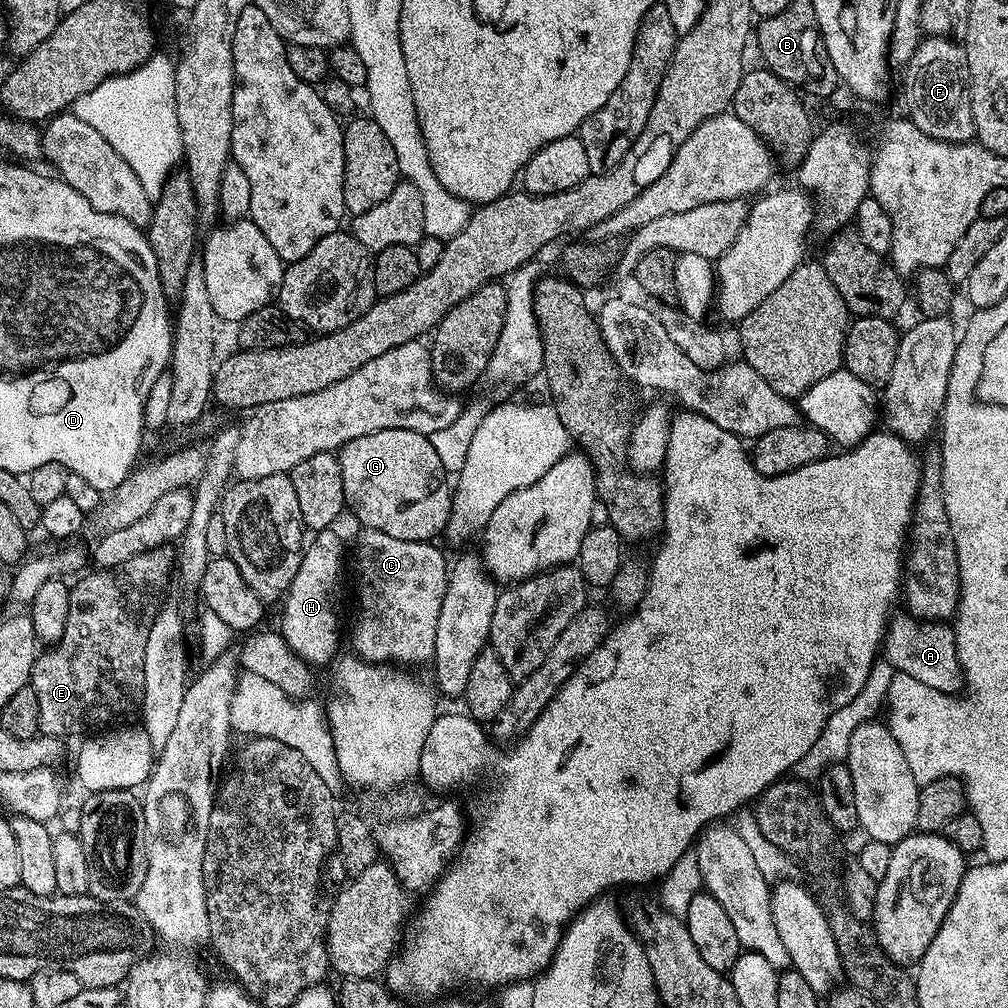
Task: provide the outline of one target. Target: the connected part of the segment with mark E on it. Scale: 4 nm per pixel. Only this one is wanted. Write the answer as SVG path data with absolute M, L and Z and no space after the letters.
M171 547L146 550L113 568L92 570L89 576L81 575L81 580L69 587L70 614L66 614L66 630L62 630L58 643L37 655L30 681L34 694L38 694L38 722L43 735L65 738L79 732L88 734L111 725L116 722L111 720L127 712L139 713L146 682L146 674L142 674L146 638L156 613L161 611L160 599L168 588L168 575L173 575L176 563L177 553Z

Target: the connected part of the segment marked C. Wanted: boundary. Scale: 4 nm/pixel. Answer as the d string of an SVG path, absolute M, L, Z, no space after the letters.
M364 528L361 533L356 540L356 604L360 609L352 628L351 651L370 664L427 665L434 654L435 631L443 594L446 593L449 561L444 561L435 543L427 540L390 538L390 534L382 534L373 528Z

